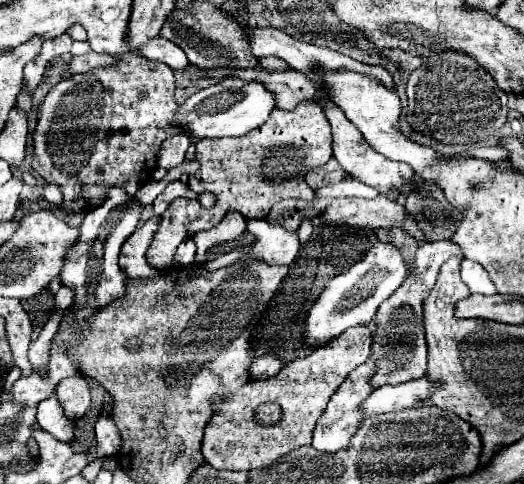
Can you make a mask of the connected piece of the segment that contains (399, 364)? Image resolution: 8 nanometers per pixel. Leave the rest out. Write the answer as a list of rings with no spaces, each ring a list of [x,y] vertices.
[[[440,240],[440,242],[424,242],[412,262],[412,272],[404,278],[400,288],[380,304],[374,322],[376,330],[372,332],[372,358],[376,360],[376,372],[370,378],[374,388],[380,386],[396,386],[408,380],[422,378],[426,372],[426,334],[424,334],[424,300],[430,296],[430,290],[434,288],[434,280],[438,278],[440,266],[450,258],[450,256],[462,256],[460,248],[450,242],[450,240]]]

